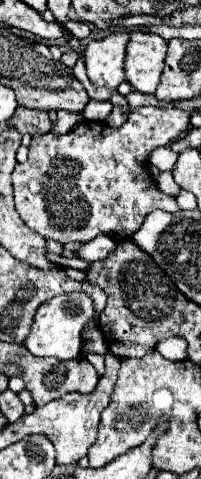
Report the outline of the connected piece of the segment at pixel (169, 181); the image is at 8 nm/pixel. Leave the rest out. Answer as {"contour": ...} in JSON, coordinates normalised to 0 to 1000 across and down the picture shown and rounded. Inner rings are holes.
{"contour":[[[831,355],[831,359],[801,359],[791,363],[791,372],[781,372],[781,388],[821,401],[821,405],[851,405],[851,409],[871,409],[900,392],[881,388],[881,380],[861,376],[861,363]]]}

